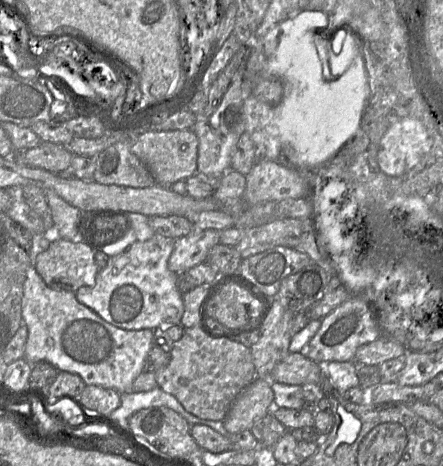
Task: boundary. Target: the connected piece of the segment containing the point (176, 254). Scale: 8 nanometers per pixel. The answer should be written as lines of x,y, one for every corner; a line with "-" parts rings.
196,230
175,239
174,249
168,260
168,268
176,274
184,274
190,268
204,263
210,249
219,243
219,231

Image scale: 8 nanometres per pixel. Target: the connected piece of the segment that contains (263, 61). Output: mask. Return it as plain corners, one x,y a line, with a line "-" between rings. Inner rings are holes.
304,10
304,11
301,11
301,12
295,12
295,13
293,13
293,14
292,14
292,16
289,16
289,17
288,17
288,18
286,18
286,19
284,19
284,20
283,20
283,21
281,21
281,22
279,22
279,23
278,23
278,24
276,24
276,25
275,25
275,26
274,26
274,27
273,27
273,28
271,28
271,29
270,29
270,30
269,30
269,31
268,31
268,32
267,32
267,33
266,33
266,35
265,35
265,36
264,36
264,37
256,37
256,39
255,39
255,40
253,40
253,43
252,43
252,44
253,44
253,45
252,45
252,46
251,46
251,48
250,48
250,53
249,53
249,55
248,55
248,56
247,56
247,58
246,58
246,60
245,60
245,78
244,78
244,79
243,79
243,82
242,82
242,98
243,98
243,105
244,105
244,129
245,129
245,131
246,131
246,132
247,132
247,133
248,133
248,134
249,134
249,135
250,135
250,137
251,137
251,139
252,139
252,141
253,141
253,142
254,142
254,144
255,144
255,146
256,146
256,148
257,148
257,157
258,157
258,156
261,156
261,157
264,157
264,158
266,158
266,159
269,159
269,160
272,160
272,161
274,161
274,162
277,162
277,163
279,163
279,164
281,164
281,165
284,165
284,166
285,166
285,167
288,167
288,168
295,168
295,169
306,169
306,168
310,168
310,167
313,167
313,170
317,170
317,169
319,169
319,168
322,168
322,167
325,167
325,166
326,166
326,165
327,165
327,164
328,164
328,163
329,163
329,162
330,162
330,161
331,161
331,160
332,160
332,159
333,159
333,158
335,158
335,157
337,157
337,156
339,156
339,155
340,155
340,152
341,152
341,151
342,151
342,149
343,149
343,147
344,147
344,146
346,146
346,145
348,145
348,144
349,144
349,142
348,142
348,141
349,141
349,140
350,140
350,138
351,138
351,137
353,137
353,136
354,136
354,135
355,135
355,133
356,133
356,132
357,132
357,131
358,131
358,130
359,130
359,128
360,128
360,122
361,122
361,119
362,119
362,115
363,115
363,111
364,111
364,108
365,108
365,106
366,106
366,99
367,99
367,98
368,98
368,89
369,89
369,81
368,81
368,76
367,76
367,70
366,70
366,67
365,67
365,60
364,60
364,57
363,57
363,40
361,40
361,39
360,39
360,33
359,33
359,31
358,31
358,30
357,30
357,29
356,29
356,28
354,28
354,27
352,27
352,26
350,26
350,25
348,25
348,24
341,24
341,25
338,25
338,26
336,26
336,27
335,27
335,31
334,31
334,32
333,32
333,34
331,34
331,37
330,37
330,38
329,38
329,39
328,39
328,49
327,49
327,59
328,59
328,65
329,65
329,68
330,68
330,75
329,75
329,78
324,78
324,76
323,76
323,64
324,64
324,63
323,63
323,61
322,61
322,60
321,60
321,59
320,59
320,58
319,58
319,55
318,55
318,54
317,54
317,51
316,51
316,47
315,47
315,33
316,33
316,32
318,32
318,31
324,31
324,30
326,30
326,28
327,28
327,27
328,27
328,24
329,24
329,17
328,17
328,15
327,15
327,13
324,13
324,12
323,12
323,11
320,11
320,10
-
342,27
349,27
349,28
350,28
350,30
351,30
351,32
352,32
352,37
350,37
350,36
349,36
349,35
348,35
348,34
345,34
345,33
344,33
344,32
343,32
343,31
342,31
342,30
340,30
340,29
341,29
341,28
342,28
-
259,79
280,79
280,81
281,81
281,82
282,82
282,84
283,84
283,87
279,87
279,86
277,86
277,85
275,85
275,84
271,84
271,83
265,83
265,82
260,82
260,83
259,83

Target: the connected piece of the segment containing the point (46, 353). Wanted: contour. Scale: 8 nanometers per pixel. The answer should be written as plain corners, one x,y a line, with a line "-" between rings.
32,264
23,285
22,319
28,329
24,358
34,364
46,361
58,371
79,375
86,385
132,392
134,380
154,346
152,329
125,330
100,318
81,304
74,292
48,287

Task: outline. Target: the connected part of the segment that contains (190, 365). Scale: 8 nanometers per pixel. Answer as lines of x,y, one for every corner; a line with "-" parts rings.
203,328
184,329
182,337
170,350
169,363
155,372
157,385
173,395
189,413
204,420
223,421
237,396
256,379
256,369
249,347
233,339
215,339

